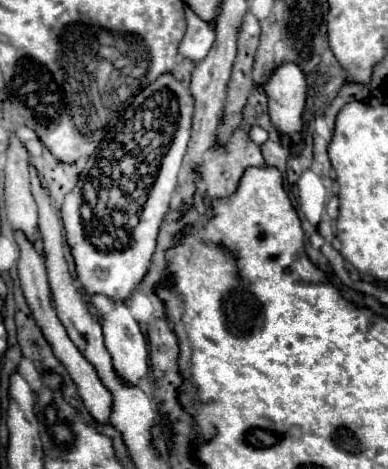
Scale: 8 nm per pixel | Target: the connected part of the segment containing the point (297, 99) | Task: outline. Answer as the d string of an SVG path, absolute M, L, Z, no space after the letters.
M296 63L278 65L266 79L266 95L274 127L292 141L300 141L302 109L306 101L306 79L302 69Z

